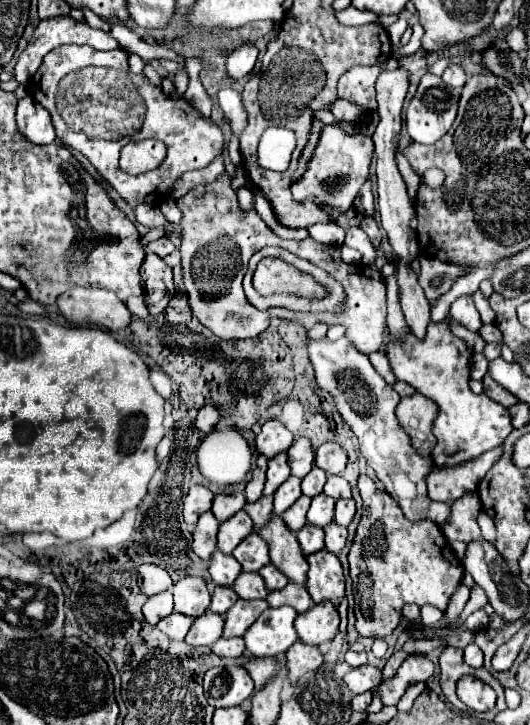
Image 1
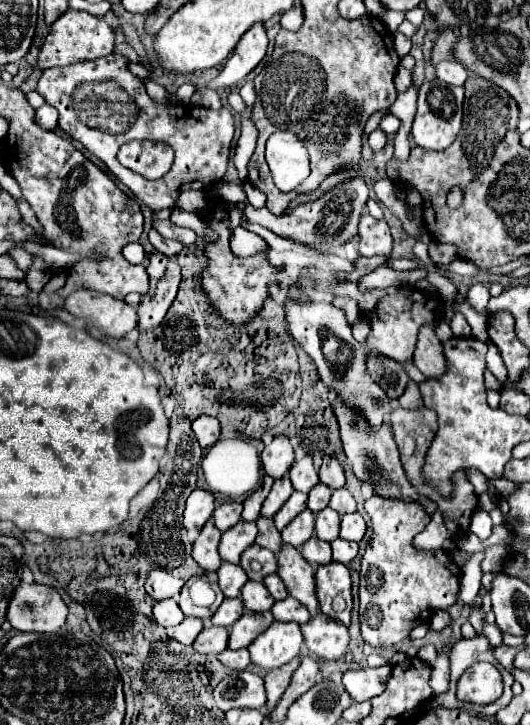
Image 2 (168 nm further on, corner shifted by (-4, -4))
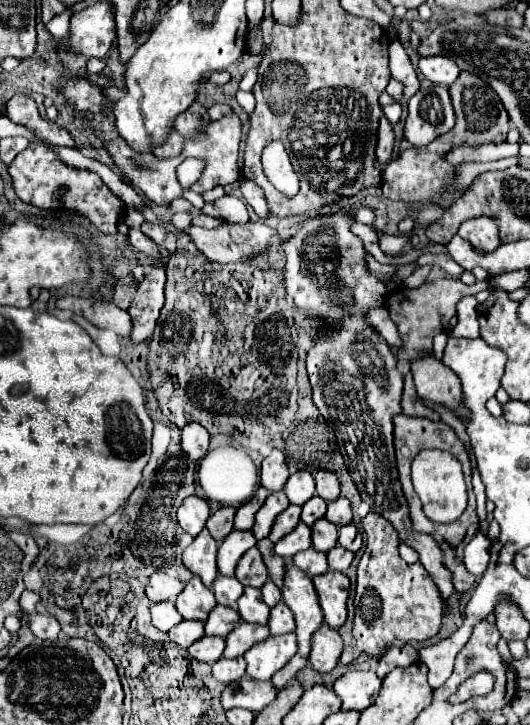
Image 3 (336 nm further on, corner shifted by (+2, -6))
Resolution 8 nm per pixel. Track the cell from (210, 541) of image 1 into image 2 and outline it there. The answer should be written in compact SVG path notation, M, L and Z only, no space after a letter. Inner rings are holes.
M208 520L200 532L200 536L194 542L192 548L192 558L196 560L196 564L208 574L208 572L216 572L222 564L222 558L218 554L218 542L220 542L222 532L214 526L212 520Z

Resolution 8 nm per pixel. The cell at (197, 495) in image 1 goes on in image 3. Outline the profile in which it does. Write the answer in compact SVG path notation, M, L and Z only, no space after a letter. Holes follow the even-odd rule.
M188 496L178 508L178 524L190 534L198 536L210 516L210 506L200 496Z

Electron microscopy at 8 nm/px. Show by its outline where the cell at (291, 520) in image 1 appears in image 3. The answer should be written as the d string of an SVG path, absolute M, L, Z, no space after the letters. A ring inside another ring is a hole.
M300 522L300 526L296 526L296 530L292 530L292 534L286 534L280 542L276 542L274 550L282 558L292 558L294 554L298 554L298 552L302 552L302 550L306 550L310 546L312 546L310 526Z

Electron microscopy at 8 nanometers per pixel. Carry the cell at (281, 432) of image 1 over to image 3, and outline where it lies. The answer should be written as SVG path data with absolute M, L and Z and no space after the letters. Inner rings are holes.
M272 450L272 454L268 458L264 458L264 462L262 462L260 484L270 492L278 492L278 490L282 490L286 480L288 480L286 456L282 454L282 450Z

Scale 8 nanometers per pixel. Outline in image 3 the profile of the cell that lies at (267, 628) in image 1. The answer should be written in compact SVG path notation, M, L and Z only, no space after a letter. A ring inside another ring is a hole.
M282 634L282 636L268 636L264 642L258 642L244 654L248 668L246 674L254 680L270 680L274 672L278 672L294 654L298 642L296 636Z

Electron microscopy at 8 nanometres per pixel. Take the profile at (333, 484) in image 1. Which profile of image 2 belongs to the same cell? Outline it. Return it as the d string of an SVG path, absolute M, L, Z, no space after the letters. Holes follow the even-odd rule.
M340 488L340 490L332 492L330 508L336 510L338 514L348 514L348 512L356 512L356 502L346 488Z

